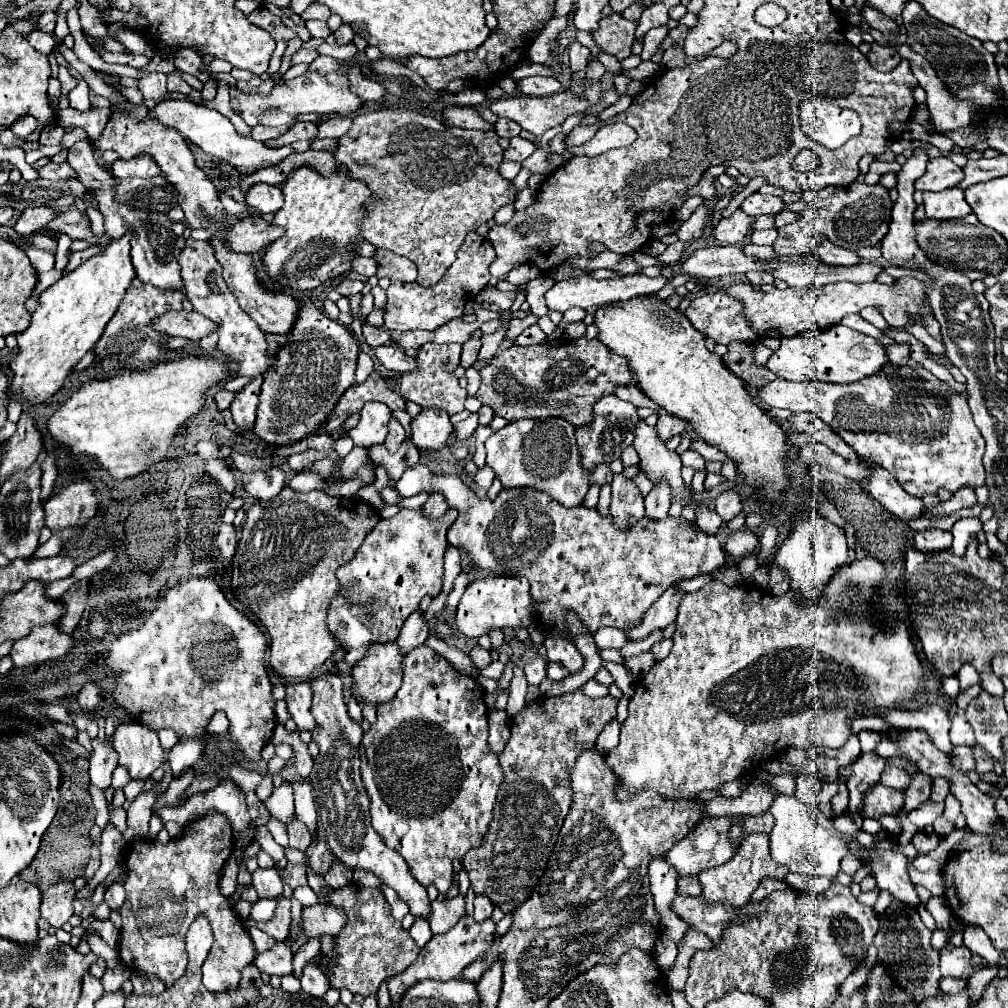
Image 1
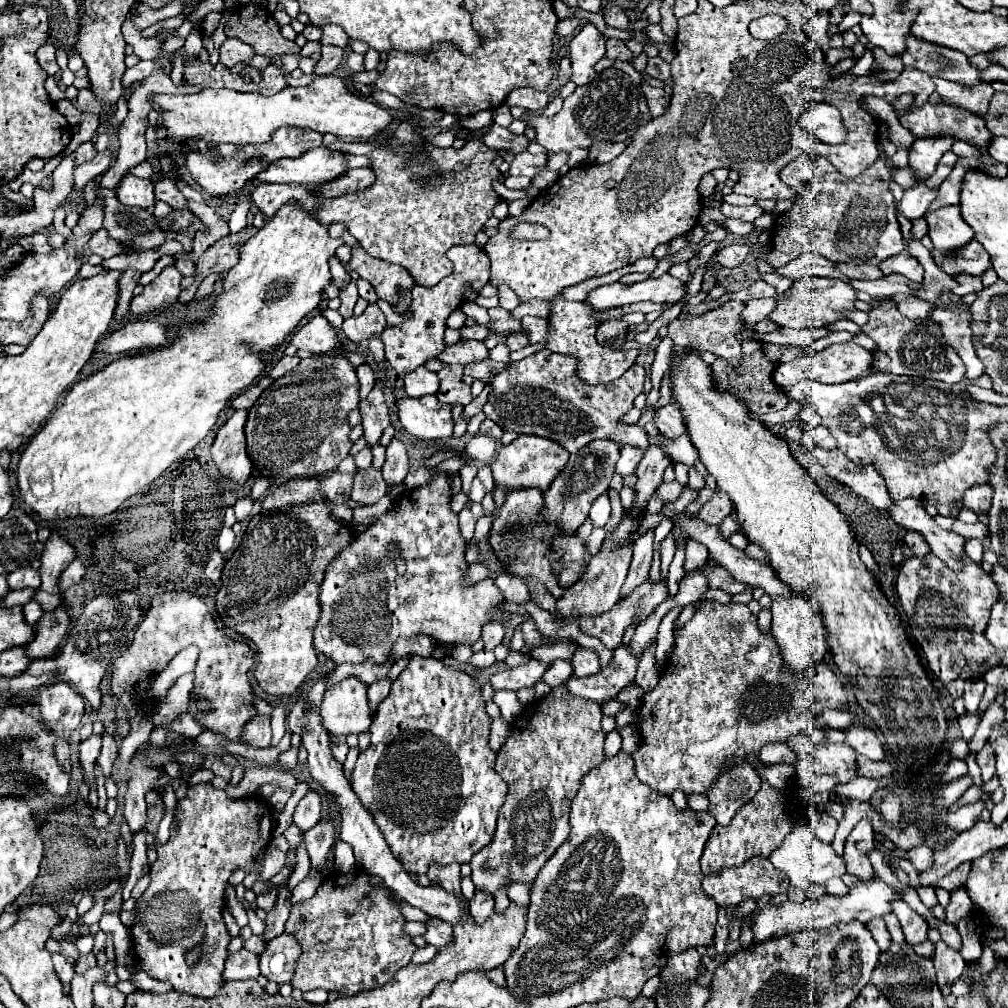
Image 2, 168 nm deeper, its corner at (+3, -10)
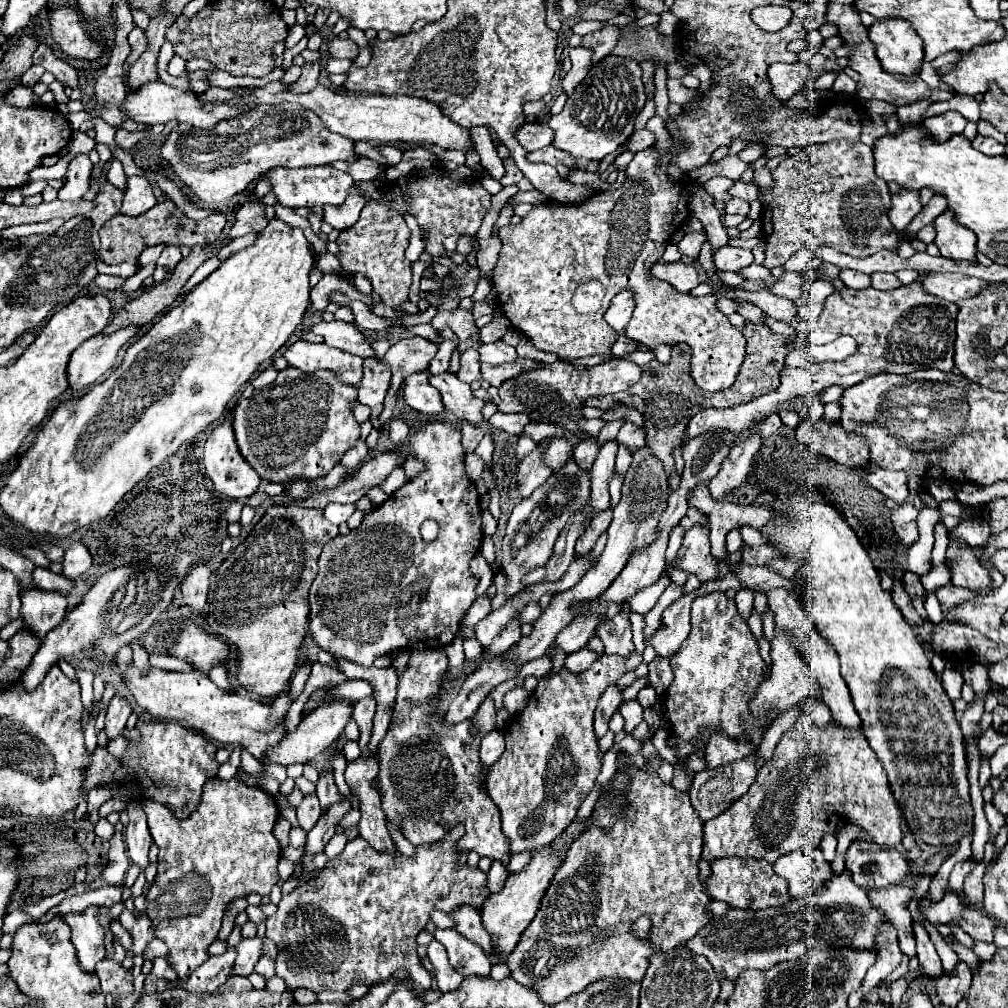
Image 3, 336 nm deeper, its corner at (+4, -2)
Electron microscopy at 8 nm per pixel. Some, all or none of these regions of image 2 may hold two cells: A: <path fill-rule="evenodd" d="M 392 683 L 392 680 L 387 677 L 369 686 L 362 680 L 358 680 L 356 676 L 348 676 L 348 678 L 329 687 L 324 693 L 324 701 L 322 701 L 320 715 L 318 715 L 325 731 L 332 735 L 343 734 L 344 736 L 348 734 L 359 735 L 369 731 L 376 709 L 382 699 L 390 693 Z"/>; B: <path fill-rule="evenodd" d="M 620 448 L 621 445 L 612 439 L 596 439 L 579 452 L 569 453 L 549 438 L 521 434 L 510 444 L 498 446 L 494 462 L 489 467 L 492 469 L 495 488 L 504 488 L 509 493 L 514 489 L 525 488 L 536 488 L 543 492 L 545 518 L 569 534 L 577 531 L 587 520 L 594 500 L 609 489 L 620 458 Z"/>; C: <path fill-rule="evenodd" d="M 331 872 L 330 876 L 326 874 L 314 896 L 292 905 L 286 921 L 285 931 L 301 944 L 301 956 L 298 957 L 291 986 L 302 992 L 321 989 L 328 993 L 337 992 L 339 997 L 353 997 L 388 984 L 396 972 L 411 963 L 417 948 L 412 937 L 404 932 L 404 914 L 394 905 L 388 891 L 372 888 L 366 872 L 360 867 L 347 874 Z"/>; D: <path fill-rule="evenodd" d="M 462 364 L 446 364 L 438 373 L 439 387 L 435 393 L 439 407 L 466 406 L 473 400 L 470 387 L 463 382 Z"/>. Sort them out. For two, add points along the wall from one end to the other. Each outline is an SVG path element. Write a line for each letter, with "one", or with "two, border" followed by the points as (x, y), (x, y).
A: two, border (369, 686), (367, 688), (367, 700), (369, 708), (374, 713)
B: two, border (570, 453), (567, 461), (552, 480), (545, 493)
C: one
D: one

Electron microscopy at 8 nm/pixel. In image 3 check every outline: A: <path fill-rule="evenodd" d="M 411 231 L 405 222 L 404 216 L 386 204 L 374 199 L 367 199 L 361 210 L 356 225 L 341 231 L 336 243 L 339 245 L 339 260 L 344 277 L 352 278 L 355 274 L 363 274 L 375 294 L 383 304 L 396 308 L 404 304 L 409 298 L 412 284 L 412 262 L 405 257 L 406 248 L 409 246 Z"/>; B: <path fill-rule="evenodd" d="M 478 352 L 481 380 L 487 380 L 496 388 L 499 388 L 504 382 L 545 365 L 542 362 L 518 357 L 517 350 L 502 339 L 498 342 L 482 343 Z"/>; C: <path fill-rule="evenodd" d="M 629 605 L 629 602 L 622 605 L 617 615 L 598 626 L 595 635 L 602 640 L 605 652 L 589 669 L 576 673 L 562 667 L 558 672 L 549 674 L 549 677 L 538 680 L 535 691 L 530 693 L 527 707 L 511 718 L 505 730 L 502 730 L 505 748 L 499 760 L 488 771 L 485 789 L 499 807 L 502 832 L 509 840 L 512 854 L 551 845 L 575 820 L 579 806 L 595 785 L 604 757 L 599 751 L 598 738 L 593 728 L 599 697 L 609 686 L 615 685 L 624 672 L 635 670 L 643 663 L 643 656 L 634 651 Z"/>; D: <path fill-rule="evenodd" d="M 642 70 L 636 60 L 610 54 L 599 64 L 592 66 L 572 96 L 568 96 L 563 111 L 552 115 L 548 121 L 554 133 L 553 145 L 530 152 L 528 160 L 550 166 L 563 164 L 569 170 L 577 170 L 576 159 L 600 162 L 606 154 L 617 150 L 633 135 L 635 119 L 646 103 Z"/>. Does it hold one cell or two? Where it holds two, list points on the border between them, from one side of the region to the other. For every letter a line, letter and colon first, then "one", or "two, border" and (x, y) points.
A: one
B: two, border (518, 358), (513, 362), (497, 364), (480, 362)
C: two, border (633, 650), (628, 656), (604, 653)
D: two, border (551, 145), (567, 151), (575, 159)

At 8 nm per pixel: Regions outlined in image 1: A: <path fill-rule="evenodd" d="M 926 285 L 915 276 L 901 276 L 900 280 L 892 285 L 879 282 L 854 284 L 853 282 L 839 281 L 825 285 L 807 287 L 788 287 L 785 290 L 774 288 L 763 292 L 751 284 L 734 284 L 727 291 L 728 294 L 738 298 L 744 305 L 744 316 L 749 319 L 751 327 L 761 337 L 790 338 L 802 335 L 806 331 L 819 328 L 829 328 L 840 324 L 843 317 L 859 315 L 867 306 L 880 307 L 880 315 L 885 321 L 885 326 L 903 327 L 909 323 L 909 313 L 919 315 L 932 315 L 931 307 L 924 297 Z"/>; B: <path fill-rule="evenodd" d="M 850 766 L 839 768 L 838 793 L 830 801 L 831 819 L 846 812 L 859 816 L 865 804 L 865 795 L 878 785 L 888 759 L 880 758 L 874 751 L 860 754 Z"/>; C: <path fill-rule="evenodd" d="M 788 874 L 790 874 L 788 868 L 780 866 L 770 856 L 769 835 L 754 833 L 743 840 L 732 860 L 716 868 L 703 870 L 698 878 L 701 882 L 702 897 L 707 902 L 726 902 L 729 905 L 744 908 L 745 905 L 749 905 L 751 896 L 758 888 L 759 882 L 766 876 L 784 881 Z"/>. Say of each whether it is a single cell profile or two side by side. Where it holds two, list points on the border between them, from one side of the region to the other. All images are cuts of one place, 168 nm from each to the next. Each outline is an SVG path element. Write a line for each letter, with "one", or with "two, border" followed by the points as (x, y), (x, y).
A: one
B: two, border (840, 779), (844, 781), (848, 794), (846, 811)
C: one

